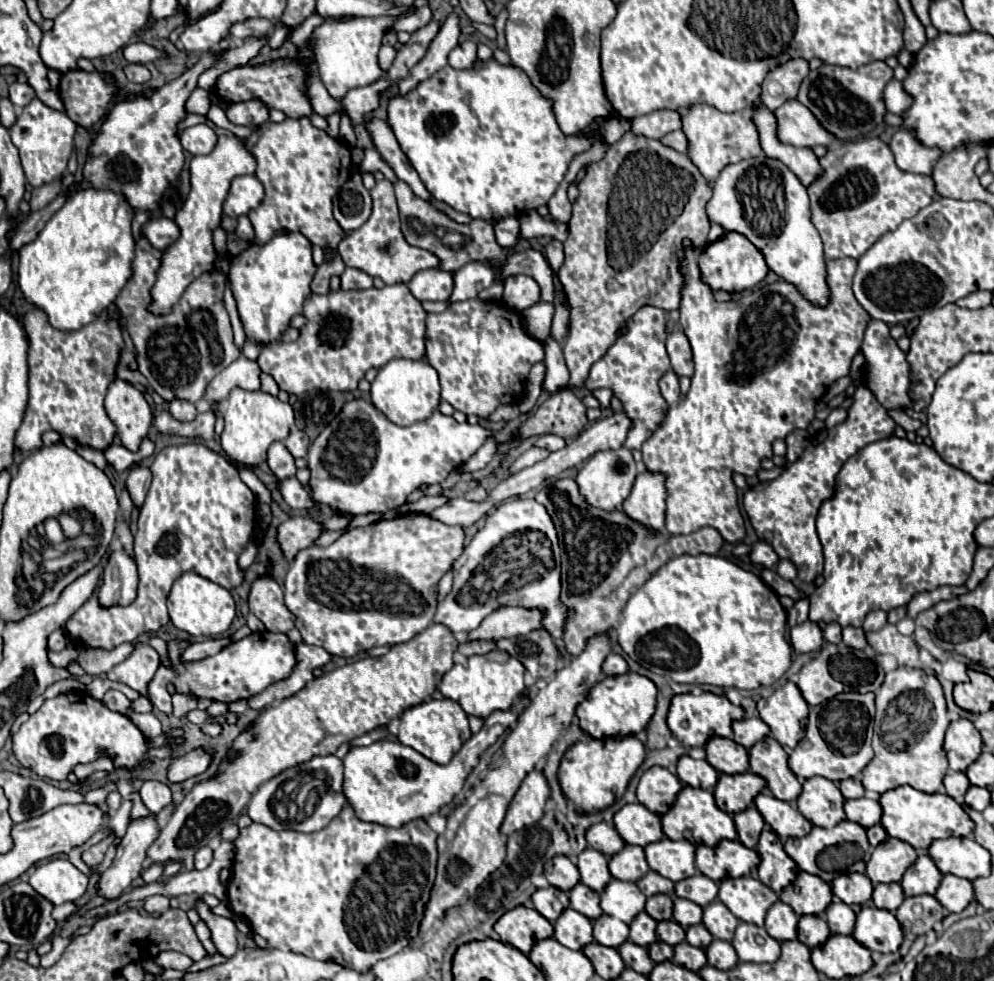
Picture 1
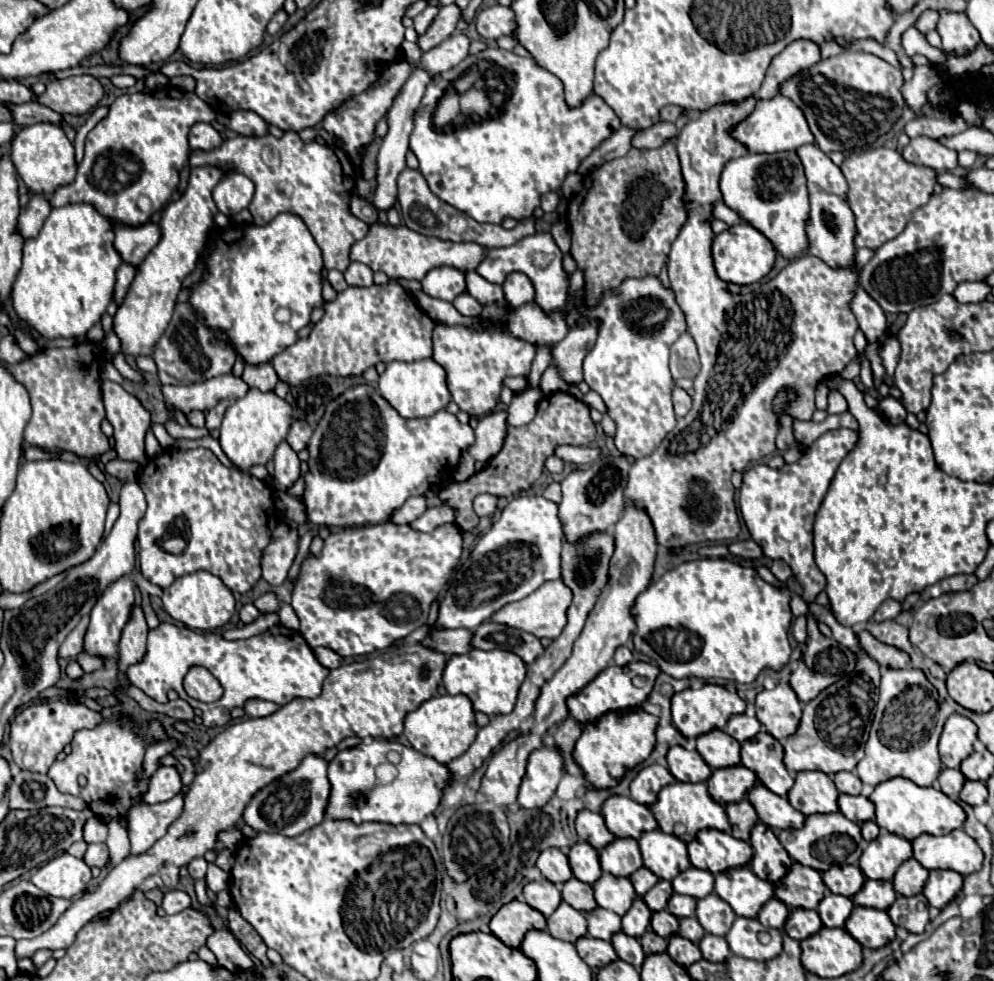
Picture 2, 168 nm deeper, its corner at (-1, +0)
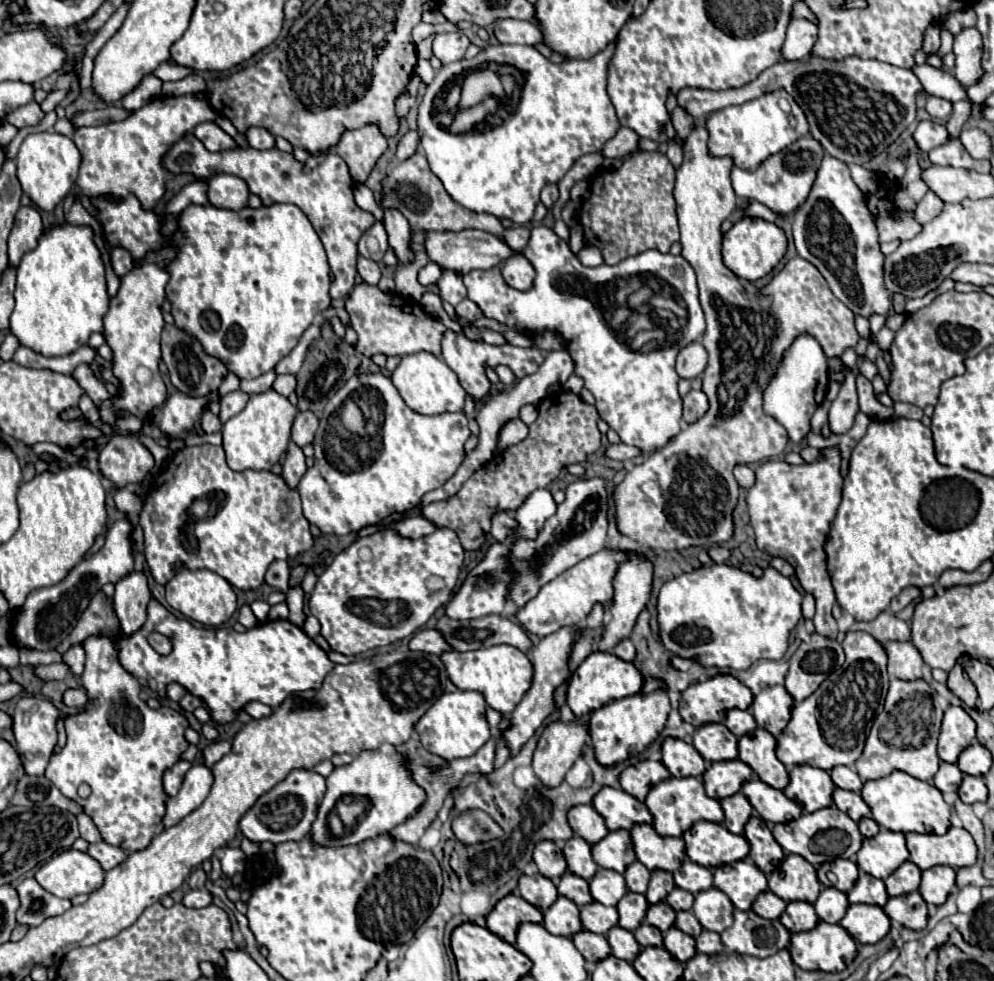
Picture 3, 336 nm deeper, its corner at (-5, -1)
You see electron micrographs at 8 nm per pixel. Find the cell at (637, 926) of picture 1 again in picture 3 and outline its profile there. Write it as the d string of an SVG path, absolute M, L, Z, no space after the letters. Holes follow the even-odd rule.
M628 892L624 894L624 898L620 898L620 902L616 904L618 910L618 926L626 928L626 930L636 930L646 916L648 910L648 900L644 894L636 894L636 892Z

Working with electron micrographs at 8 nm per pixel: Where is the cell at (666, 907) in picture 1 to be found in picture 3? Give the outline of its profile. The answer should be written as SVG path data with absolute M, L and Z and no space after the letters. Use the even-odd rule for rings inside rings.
M652 870L652 878L650 878L650 884L648 884L648 890L644 896L650 904L656 904L656 902L662 902L672 888L674 888L674 880L672 880L670 872Z

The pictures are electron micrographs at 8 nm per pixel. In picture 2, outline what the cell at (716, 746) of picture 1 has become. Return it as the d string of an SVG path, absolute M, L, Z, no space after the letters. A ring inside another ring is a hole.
M720 729L700 735L696 739L696 751L712 769L734 767L740 763L740 743Z

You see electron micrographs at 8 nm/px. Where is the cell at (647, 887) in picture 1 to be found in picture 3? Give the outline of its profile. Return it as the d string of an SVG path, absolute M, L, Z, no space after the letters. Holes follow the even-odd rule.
M636 860L628 866L628 870L624 872L624 878L626 878L626 886L630 892L644 894L648 888L648 882L650 882L650 870Z

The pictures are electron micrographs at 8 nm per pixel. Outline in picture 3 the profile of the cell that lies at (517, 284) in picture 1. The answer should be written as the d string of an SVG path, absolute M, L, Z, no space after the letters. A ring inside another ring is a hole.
M518 252L518 254L514 254L512 258L508 258L502 264L502 276L504 276L504 280L512 288L516 288L516 290L528 290L528 288L532 288L536 270L528 262L528 258L524 258L524 254Z

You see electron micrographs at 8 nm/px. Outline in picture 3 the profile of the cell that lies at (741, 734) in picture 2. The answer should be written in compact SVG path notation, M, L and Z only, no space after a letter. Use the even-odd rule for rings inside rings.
M728 710L724 726L736 738L740 738L740 736L744 736L744 734L748 734L748 732L752 732L756 728L756 720L752 718L750 710Z

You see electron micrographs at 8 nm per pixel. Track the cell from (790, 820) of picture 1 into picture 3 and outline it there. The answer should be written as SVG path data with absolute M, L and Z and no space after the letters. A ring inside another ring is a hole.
M752 778L744 782L742 794L750 800L750 804L756 808L756 812L772 824L778 822L790 822L802 816L802 808L784 796L782 790L776 790L758 778Z

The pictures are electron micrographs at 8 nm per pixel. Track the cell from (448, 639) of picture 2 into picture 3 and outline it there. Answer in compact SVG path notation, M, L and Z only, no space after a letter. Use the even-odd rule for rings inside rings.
M434 628L428 630L420 630L418 634L412 636L410 640L410 650L418 650L418 652L430 652L430 654L442 654L452 650L446 640L442 638L442 634Z

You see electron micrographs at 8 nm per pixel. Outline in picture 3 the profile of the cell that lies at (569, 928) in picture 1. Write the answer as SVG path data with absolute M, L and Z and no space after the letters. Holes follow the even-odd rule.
M558 896L558 900L544 912L542 924L550 934L568 936L568 938L582 930L578 906L564 896Z

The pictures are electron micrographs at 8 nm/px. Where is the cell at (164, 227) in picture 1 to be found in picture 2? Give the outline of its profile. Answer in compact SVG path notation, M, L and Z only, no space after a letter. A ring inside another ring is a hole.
M144 223L140 227L120 225L116 231L114 245L120 251L124 261L138 267L140 261L156 247L156 241L160 241L160 225L158 223Z

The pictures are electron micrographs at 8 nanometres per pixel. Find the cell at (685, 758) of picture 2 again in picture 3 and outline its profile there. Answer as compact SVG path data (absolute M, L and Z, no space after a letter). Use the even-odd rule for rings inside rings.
M666 738L662 742L662 764L676 778L686 778L686 776L700 778L706 770L706 762L696 752L696 748L678 738Z

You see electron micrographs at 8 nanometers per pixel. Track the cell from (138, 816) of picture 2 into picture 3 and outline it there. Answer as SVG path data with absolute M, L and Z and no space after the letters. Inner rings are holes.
M194 764L184 778L184 784L180 792L174 798L168 798L166 802L166 816L162 820L162 826L174 826L178 824L184 816L188 816L192 810L196 810L204 798L210 792L210 786L214 782L214 776L208 766L204 764Z

